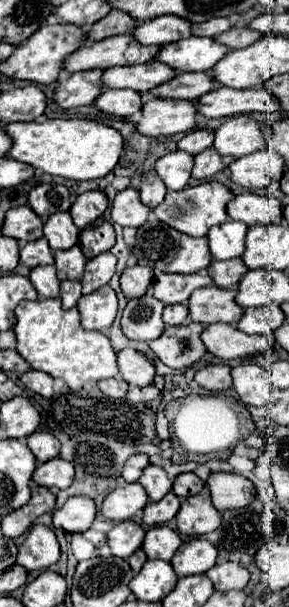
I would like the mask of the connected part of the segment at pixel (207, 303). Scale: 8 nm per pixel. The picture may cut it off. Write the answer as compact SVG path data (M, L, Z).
M207 286L195 290L189 298L189 316L201 324L237 324L241 314L243 308L235 302L235 290Z

